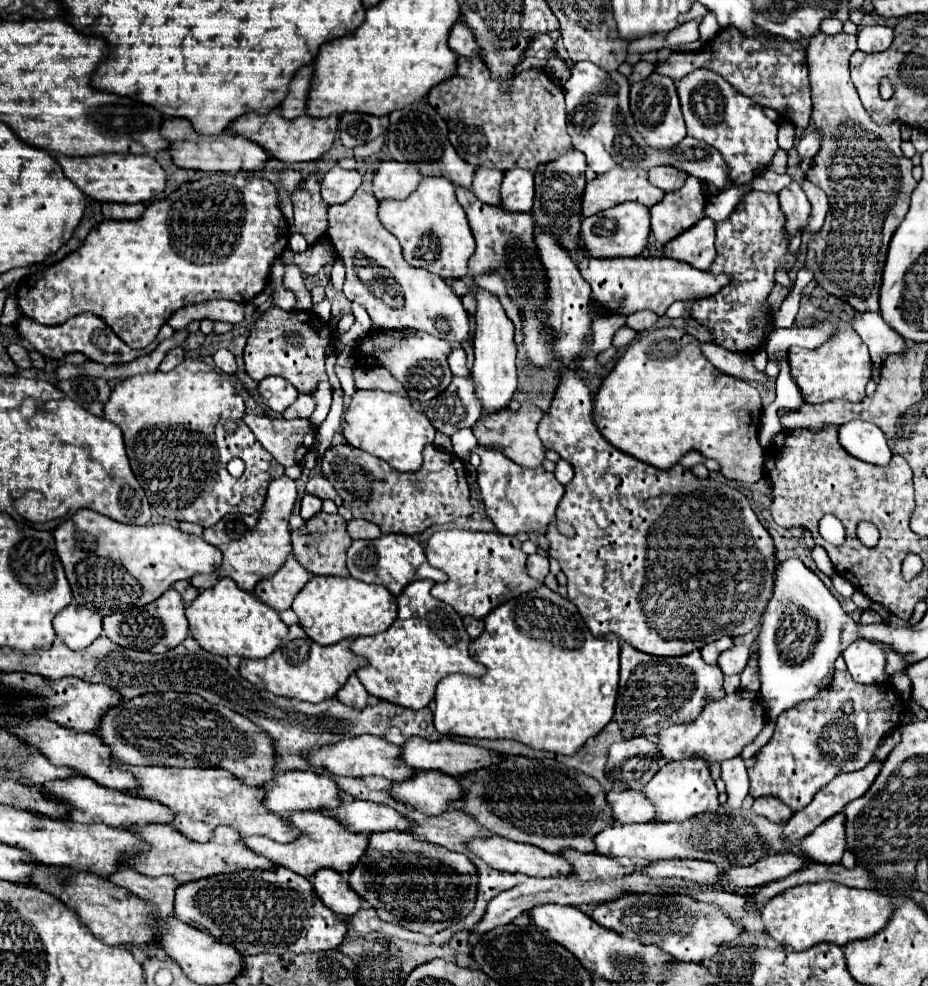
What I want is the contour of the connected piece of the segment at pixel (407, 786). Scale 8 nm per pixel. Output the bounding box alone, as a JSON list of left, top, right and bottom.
[392,771,462,815]

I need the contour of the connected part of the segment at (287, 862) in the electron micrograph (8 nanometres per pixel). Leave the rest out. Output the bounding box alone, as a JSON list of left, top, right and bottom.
[244,811,368,877]

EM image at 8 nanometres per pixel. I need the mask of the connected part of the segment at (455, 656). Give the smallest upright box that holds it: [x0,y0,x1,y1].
[350,579,486,709]

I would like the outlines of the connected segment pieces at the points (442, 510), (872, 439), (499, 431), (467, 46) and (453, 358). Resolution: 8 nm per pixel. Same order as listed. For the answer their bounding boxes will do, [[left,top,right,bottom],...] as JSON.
[[322,443,474,535],[838,421,892,465],[472,403,546,469],[448,21,482,57],[448,347,468,377]]

